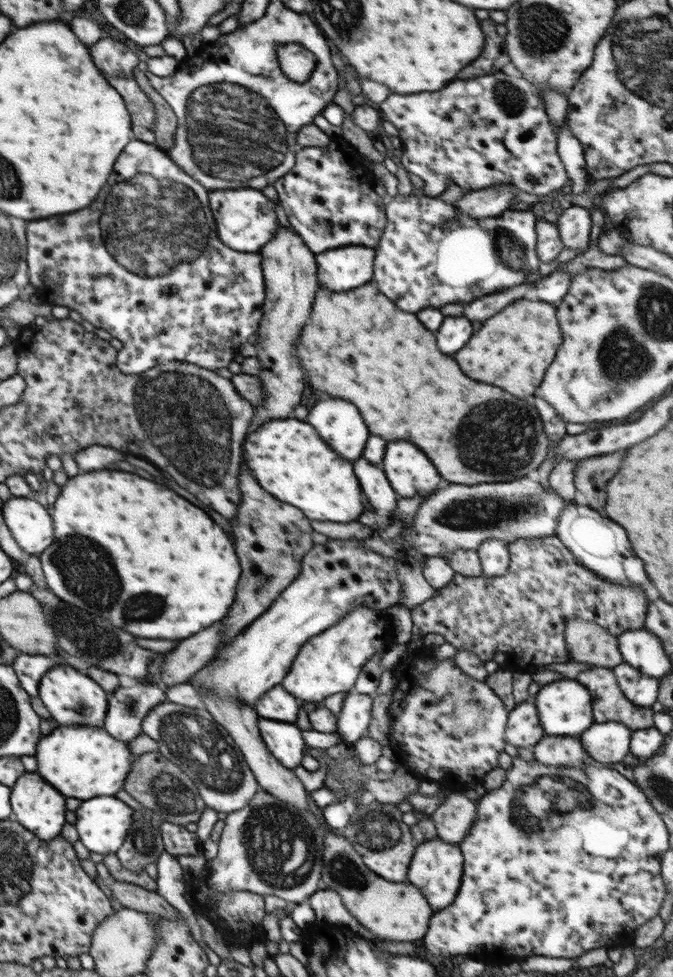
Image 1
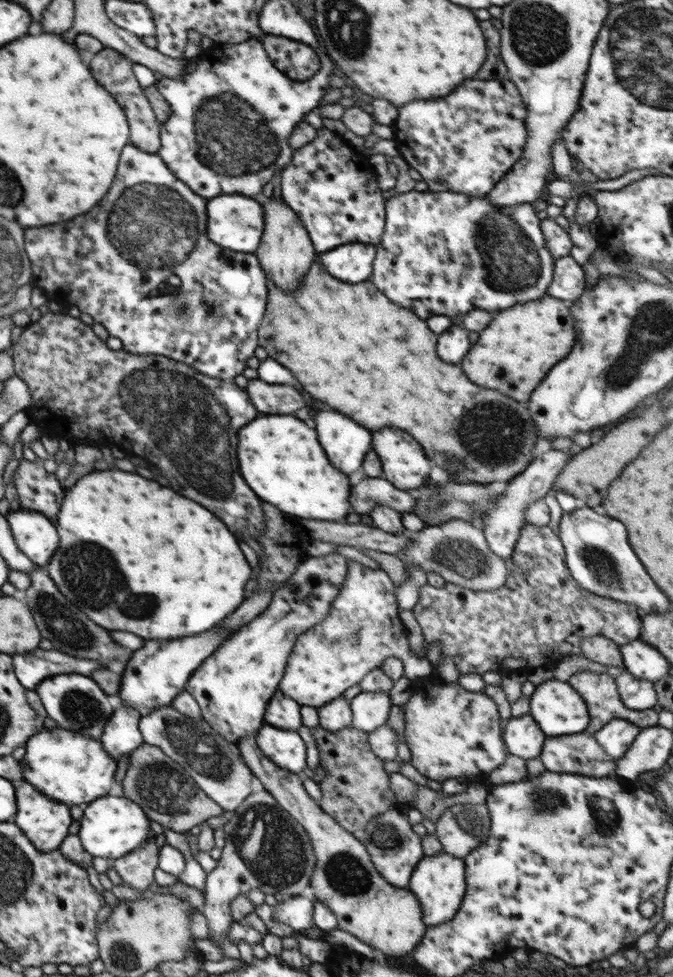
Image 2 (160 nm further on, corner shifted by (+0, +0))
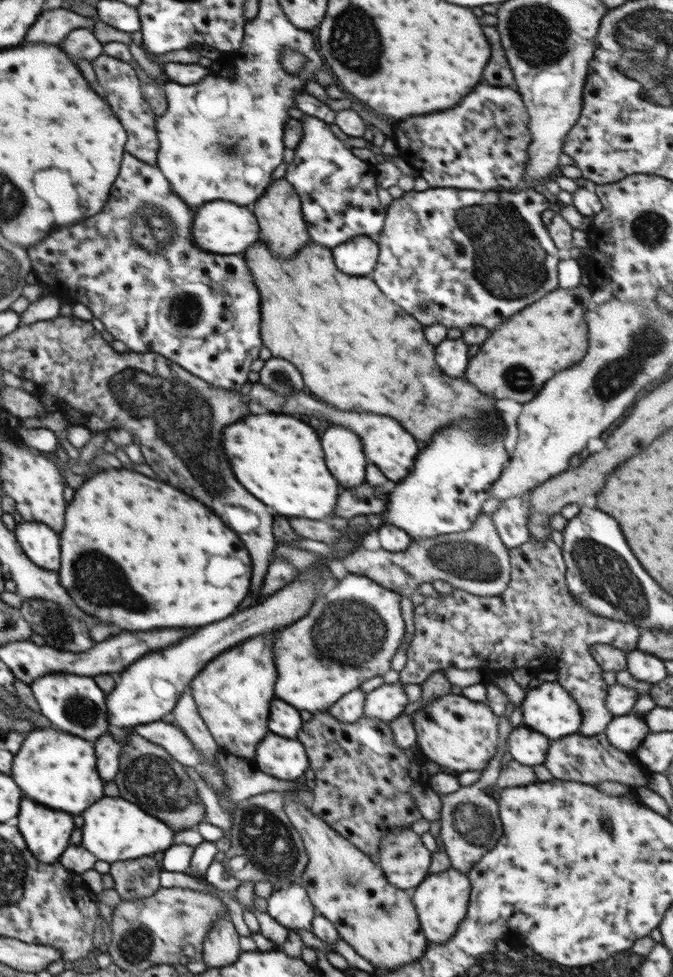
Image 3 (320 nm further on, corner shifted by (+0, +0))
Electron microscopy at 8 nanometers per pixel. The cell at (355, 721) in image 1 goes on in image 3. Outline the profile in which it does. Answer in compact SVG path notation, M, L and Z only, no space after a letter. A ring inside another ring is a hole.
M384 683L367 693L363 716L389 724L404 713L408 703L403 683Z

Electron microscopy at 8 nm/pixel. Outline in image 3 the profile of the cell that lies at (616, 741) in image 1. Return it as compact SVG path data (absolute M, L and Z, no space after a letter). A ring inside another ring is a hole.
M634 712L614 717L606 727L608 740L622 752L636 751L649 733L647 723Z

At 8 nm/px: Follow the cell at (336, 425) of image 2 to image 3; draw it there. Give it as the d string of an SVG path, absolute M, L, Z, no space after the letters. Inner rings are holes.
M330 426L322 434L322 448L328 470L344 488L354 488L365 482L367 459L360 438L340 426Z

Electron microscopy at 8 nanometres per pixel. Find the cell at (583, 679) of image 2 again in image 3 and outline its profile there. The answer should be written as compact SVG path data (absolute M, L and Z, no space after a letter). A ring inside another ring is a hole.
M533 536L528 542L509 549L511 560L511 580L502 594L481 597L465 590L453 589L449 594L440 594L442 601L426 596L424 603L414 609L415 635L408 647L408 660L398 672L399 681L405 684L421 685L434 671L455 666L460 670L480 668L482 664L496 660L506 654L506 668L514 670L527 667L532 671L552 669L559 675L557 681L578 702L582 713L580 734L596 736L602 734L614 716L606 708L605 702L609 686L602 679L601 666L592 658L591 646L595 644L614 645L625 653L636 649L640 630L633 624L604 618L590 612L570 594L566 585L566 565L561 548L552 541L544 542Z

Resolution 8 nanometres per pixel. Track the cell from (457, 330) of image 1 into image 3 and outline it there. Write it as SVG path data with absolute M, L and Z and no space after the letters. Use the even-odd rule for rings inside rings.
M461 338L443 340L436 346L436 364L450 378L462 378L468 368L468 347Z

